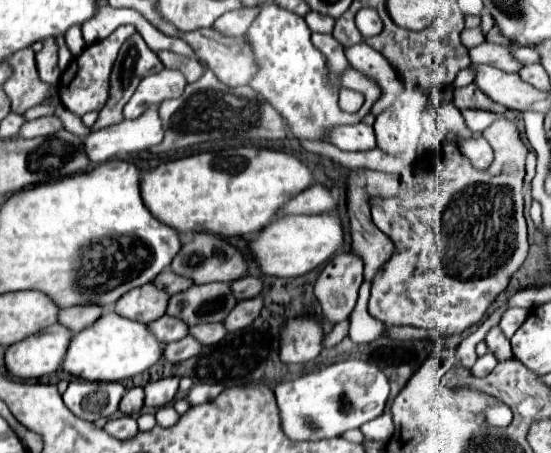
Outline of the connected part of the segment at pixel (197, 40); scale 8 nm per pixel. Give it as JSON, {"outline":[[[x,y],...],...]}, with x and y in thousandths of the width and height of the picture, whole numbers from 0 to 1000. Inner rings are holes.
{"outline":[[[388,64],[345,68],[323,82],[341,91],[356,121],[388,157],[388,166],[417,192],[450,183],[465,157],[454,99],[443,95],[439,82],[403,82],[388,73]]]}

